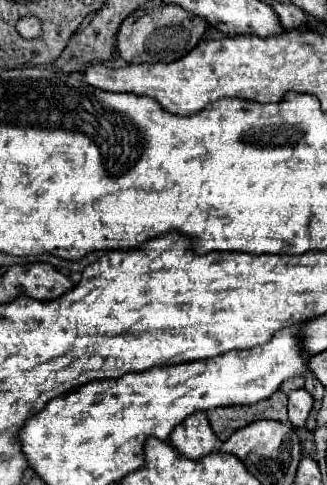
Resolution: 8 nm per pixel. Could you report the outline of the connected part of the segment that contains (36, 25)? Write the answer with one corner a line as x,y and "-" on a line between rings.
24,17
18,21
18,31
22,37
38,37
40,35
40,21
36,17

